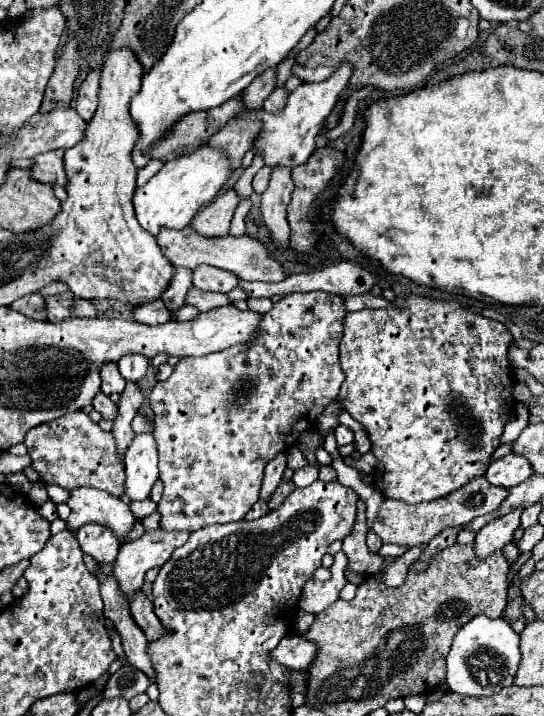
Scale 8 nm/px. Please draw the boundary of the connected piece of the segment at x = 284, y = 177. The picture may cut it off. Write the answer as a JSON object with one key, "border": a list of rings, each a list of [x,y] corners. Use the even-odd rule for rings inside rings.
{"border":[[[275,167],[267,191],[261,195],[261,213],[269,229],[273,245],[281,251],[289,247],[289,225],[287,225],[287,205],[291,201],[293,181],[289,167]]]}

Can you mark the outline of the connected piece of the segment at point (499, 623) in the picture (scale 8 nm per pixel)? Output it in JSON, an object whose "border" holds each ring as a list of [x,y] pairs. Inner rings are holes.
{"border":[[[485,615],[473,617],[455,635],[447,655],[447,691],[461,697],[491,697],[513,685],[521,661],[519,635],[505,619],[489,619]]]}

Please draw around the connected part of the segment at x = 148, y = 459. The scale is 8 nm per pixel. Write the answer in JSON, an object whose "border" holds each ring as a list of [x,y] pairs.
{"border":[[[153,413],[145,415],[149,423],[147,433],[137,433],[127,447],[125,453],[125,471],[127,471],[127,481],[125,481],[125,495],[131,501],[141,501],[149,497],[149,491],[153,483],[159,479],[159,469],[157,469],[157,445],[153,437]]]}

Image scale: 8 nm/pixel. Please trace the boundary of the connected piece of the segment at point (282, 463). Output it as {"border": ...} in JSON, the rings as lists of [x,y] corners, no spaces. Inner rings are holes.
{"border":[[[277,453],[275,459],[271,459],[265,467],[265,479],[263,479],[263,489],[261,489],[261,499],[269,499],[273,495],[273,491],[277,489],[283,471],[287,467],[287,453]]]}

